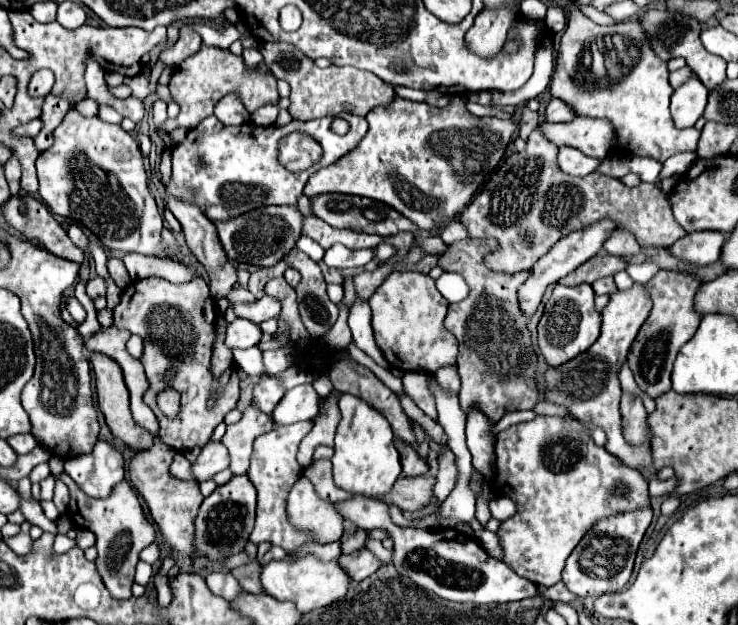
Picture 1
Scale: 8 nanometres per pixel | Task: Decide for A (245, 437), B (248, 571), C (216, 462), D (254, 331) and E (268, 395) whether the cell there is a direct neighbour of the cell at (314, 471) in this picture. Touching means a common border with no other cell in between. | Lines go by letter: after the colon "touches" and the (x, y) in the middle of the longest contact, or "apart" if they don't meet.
A: apart
B: apart
C: apart
D: apart
E: apart

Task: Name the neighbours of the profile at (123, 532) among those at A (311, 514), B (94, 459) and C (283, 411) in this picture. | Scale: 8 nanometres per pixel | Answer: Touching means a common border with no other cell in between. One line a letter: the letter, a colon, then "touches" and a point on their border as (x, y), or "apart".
A: apart
B: touches (87, 494)
C: apart

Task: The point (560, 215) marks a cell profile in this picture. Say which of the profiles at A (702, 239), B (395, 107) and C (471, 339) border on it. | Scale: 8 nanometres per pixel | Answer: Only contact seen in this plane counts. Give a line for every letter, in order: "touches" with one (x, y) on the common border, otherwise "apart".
A: touches (677, 240)
B: touches (482, 187)
C: touches (496, 251)

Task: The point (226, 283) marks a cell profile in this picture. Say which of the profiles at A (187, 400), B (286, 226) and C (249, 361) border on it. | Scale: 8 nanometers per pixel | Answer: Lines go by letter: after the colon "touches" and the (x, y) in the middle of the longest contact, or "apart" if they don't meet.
A: touches (210, 293)
B: touches (219, 241)
C: apart

